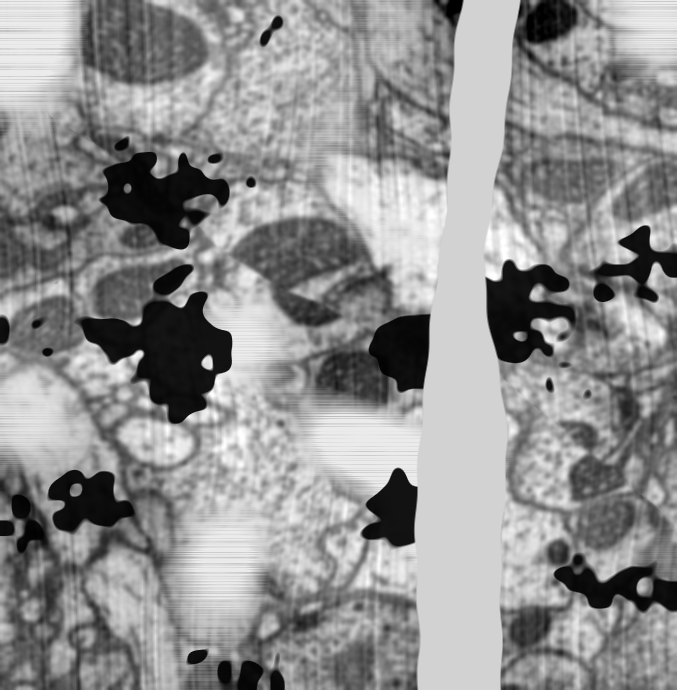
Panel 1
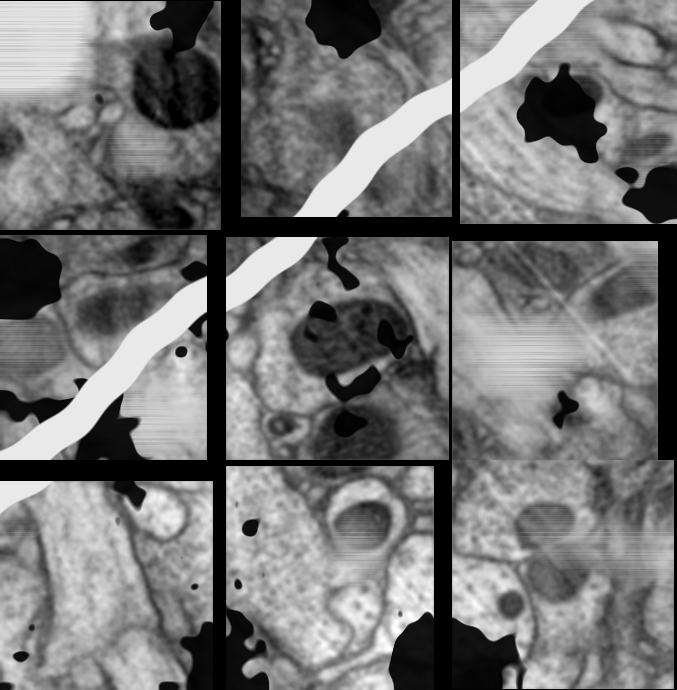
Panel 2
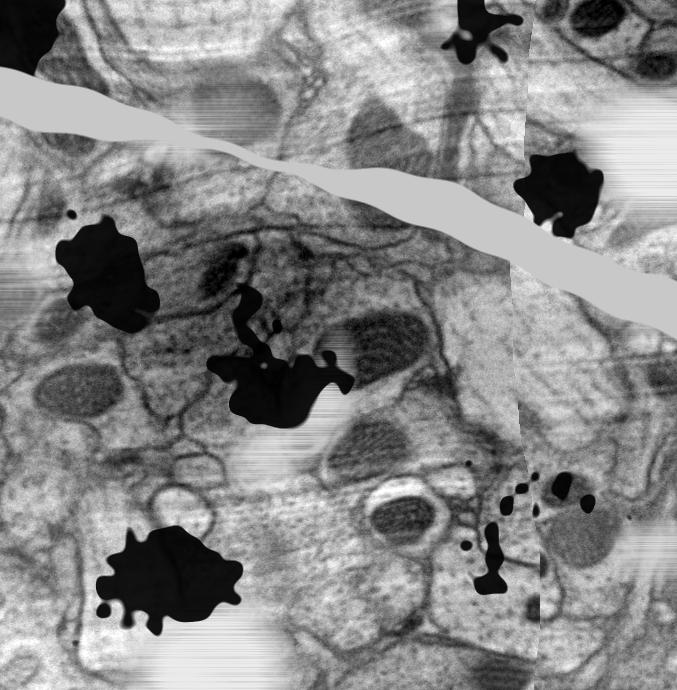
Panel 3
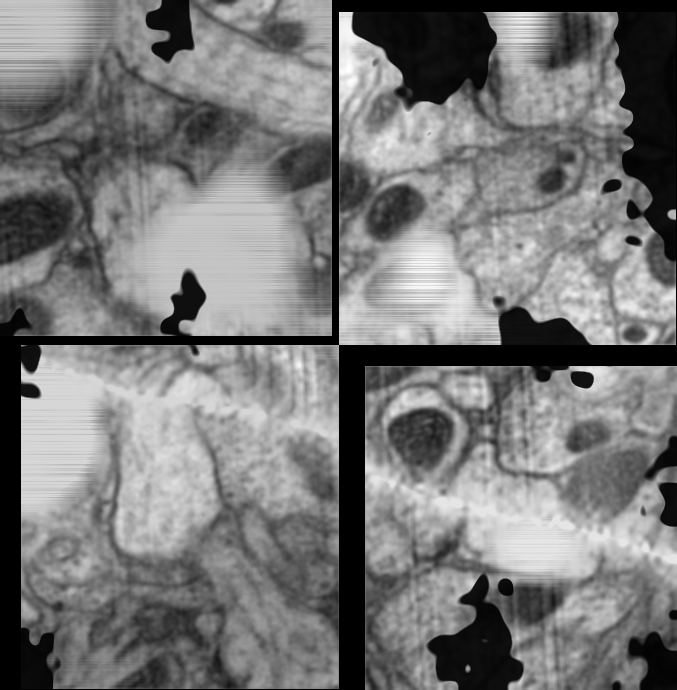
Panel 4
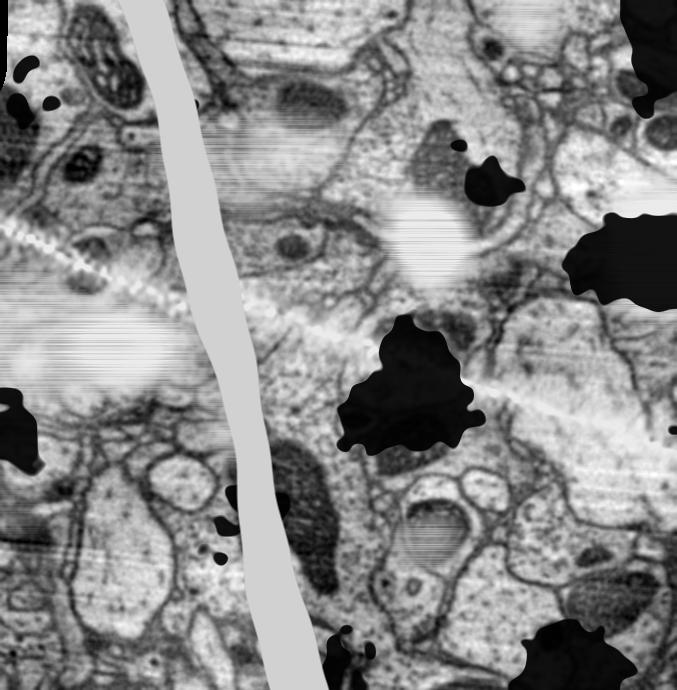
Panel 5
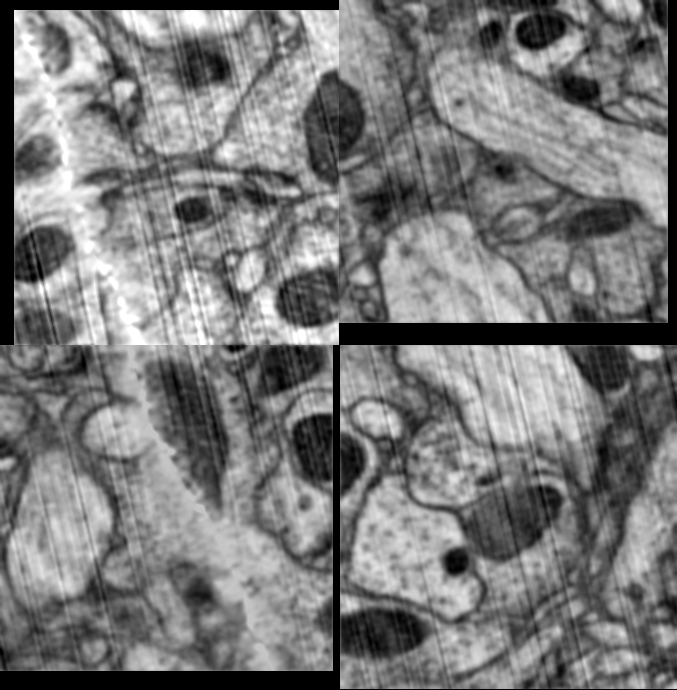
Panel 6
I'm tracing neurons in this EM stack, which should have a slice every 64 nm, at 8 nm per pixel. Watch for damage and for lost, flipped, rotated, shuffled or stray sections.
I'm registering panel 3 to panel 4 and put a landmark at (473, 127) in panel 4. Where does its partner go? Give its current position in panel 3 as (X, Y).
(141, 233)

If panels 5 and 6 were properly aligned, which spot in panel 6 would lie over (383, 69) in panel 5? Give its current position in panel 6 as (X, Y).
(273, 23)

